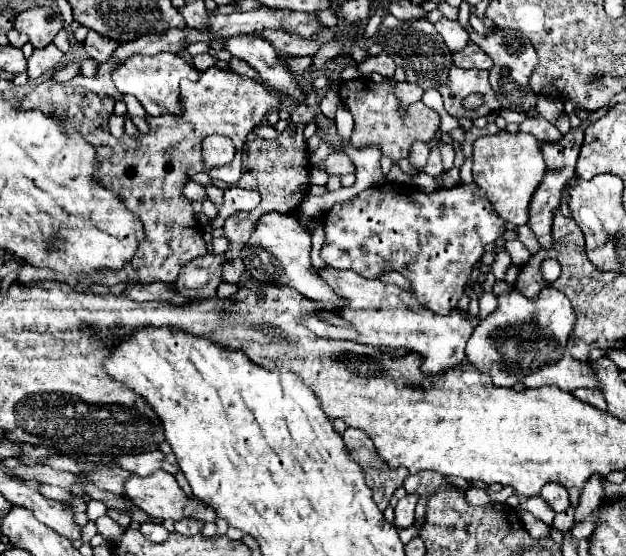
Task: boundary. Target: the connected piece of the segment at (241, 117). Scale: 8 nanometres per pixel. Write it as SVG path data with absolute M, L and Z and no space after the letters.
M209 67L201 73L199 81L181 81L181 103L185 109L183 117L171 114L157 117L146 115L150 129L148 135L140 135L138 138L126 135L126 138L120 139L115 139L109 133L107 125L107 119L113 113L113 103L115 101L111 97L101 97L85 89L69 89L47 79L25 95L21 107L39 109L45 115L63 119L69 131L81 131L83 137L97 147L99 183L119 193L123 197L123 203L133 213L137 213L141 223L145 225L145 241L125 269L121 269L119 273L101 271L81 279L89 279L89 283L101 283L107 287L129 279L137 279L141 283L175 283L185 263L207 253L203 231L199 229L199 223L193 215L193 203L183 195L183 187L191 179L191 175L206 171L201 157L201 141L207 135L215 133L233 139L237 155L229 165L223 167L223 181L235 185L241 177L241 151L245 145L245 137L253 131L255 125L261 123L261 119L265 119L269 109L277 107L277 99L273 91L269 91L267 85L259 79L249 79Z

